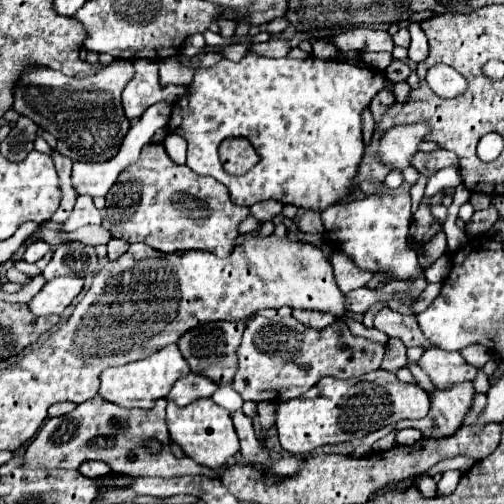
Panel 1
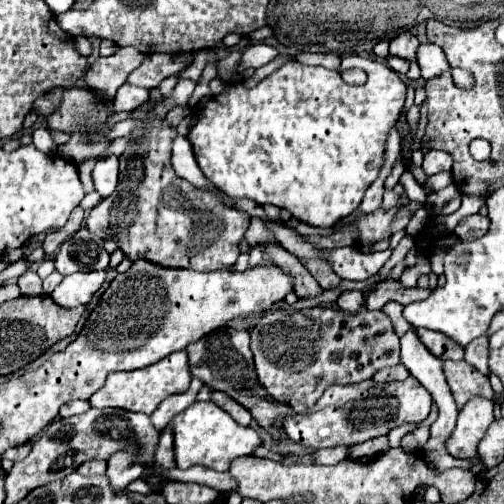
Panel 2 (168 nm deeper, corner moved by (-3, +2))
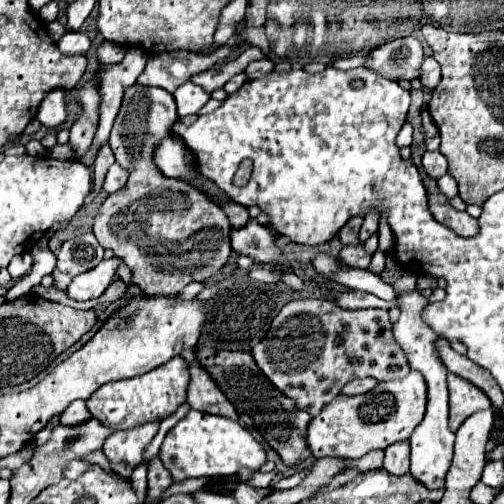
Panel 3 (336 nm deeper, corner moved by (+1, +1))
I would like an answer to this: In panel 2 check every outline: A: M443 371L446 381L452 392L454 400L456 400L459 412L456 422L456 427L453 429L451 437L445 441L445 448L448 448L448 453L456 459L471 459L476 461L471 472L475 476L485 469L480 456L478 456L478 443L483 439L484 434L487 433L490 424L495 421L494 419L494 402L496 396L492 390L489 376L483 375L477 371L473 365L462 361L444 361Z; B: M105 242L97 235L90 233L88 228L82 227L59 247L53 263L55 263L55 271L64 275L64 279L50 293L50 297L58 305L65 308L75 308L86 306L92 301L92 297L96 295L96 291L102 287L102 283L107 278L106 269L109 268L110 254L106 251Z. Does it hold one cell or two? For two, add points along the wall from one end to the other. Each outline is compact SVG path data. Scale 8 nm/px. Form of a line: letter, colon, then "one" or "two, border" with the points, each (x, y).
A: two, border (494, 400), (483, 396), (473, 396), (459, 410)
B: two, border (105, 270), (77, 271), (64, 276)

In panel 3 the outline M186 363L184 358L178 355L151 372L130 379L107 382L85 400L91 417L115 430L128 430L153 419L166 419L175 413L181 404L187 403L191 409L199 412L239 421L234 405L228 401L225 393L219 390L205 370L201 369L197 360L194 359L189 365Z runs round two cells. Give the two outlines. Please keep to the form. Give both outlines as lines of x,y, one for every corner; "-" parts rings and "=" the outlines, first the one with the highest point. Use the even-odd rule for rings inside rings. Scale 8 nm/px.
178,355
163,366
134,378
107,382
94,391
86,401
91,417
115,430
128,430
153,419
166,419
175,413
181,404
187,403
190,380
189,365
=
196,359
189,364
189,374
187,404
190,404
191,409
239,421
234,405
228,401
225,393
219,390
205,370
201,369

